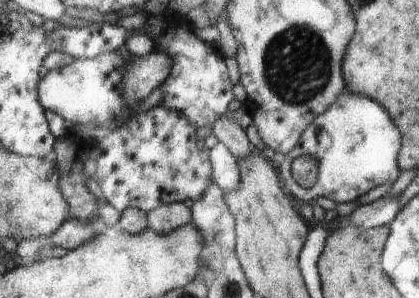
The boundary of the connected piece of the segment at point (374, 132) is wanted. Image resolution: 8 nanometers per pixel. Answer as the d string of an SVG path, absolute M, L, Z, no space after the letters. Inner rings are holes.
M347 90L308 128L305 129L300 143L288 152L279 172L285 188L301 203L315 204L317 197L327 197L336 204L348 203L370 189L388 181L396 181L398 163L396 155L400 151L400 131L388 117L388 113L372 99L353 94ZM301 155L310 155L318 160L319 174L315 185L309 189L300 186L290 172L292 161Z

